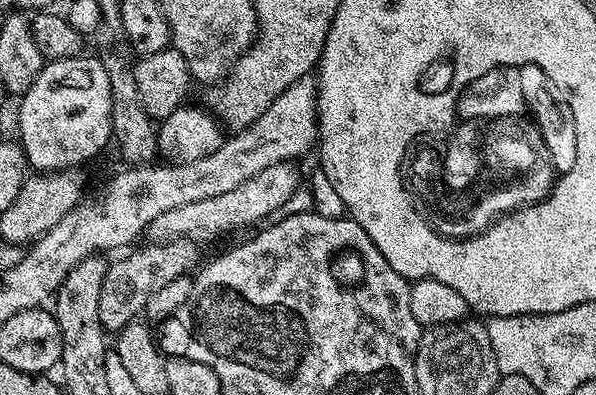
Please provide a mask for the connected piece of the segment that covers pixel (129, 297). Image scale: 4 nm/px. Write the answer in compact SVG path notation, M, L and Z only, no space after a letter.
M171 238L165 242L150 242L147 248L140 247L135 247L122 254L127 254L127 256L120 257L115 264L113 261L104 274L104 282L100 286L100 322L107 333L116 334L135 318L141 317L146 303L156 290L160 290L162 286L168 286L174 279L180 279L193 273L204 260L204 255L202 256L201 250L198 249L201 248L199 241L189 238Z

